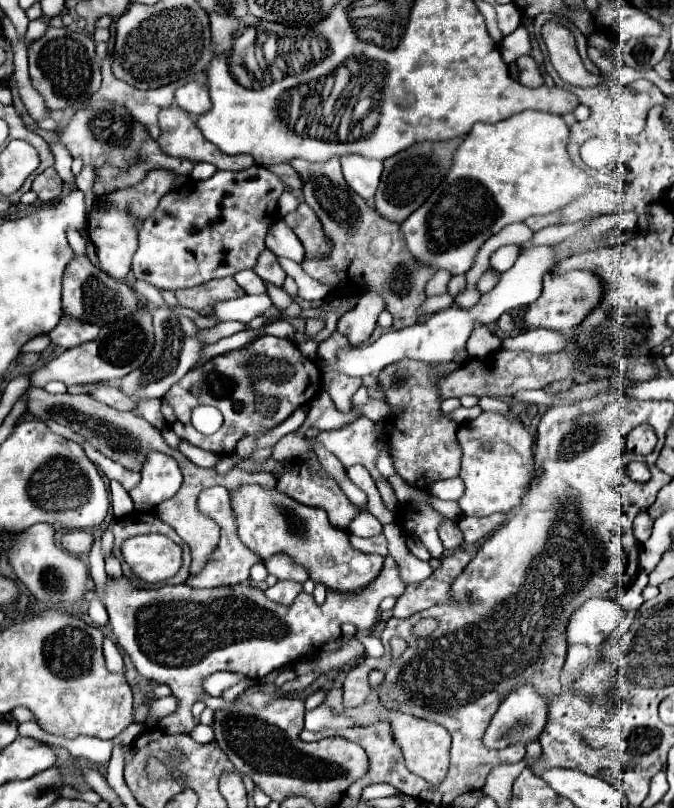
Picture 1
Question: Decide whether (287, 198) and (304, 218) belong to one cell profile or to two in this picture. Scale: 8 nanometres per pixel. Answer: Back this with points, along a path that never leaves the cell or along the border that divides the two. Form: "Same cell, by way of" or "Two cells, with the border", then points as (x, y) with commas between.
Two cells, with the border (279, 216), (285, 216), (288, 212), (296, 210), (302, 200)

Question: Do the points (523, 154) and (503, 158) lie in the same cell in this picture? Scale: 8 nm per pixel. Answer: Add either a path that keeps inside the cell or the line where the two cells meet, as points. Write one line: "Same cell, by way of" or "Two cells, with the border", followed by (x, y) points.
Same cell, by way of (513, 157)

